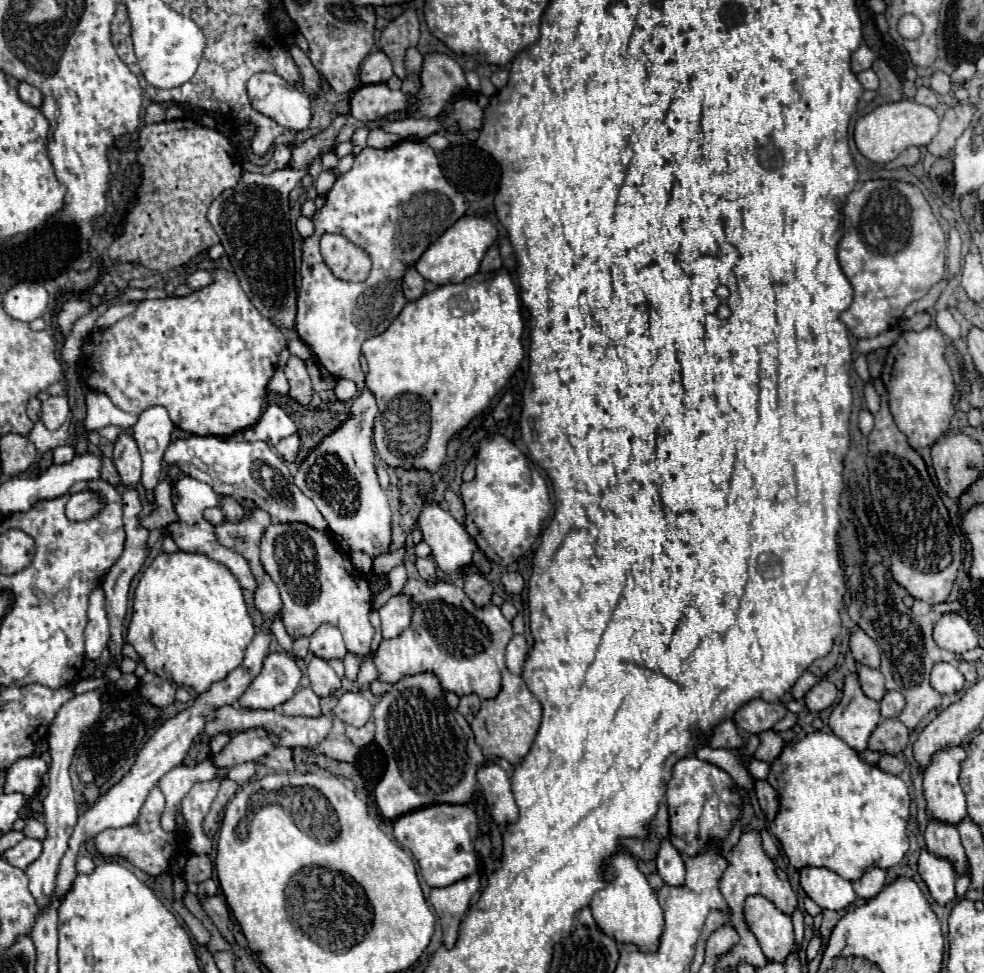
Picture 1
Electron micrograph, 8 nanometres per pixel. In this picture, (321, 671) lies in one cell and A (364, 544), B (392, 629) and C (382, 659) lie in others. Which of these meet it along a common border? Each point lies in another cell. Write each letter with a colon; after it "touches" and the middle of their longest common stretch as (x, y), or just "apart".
A: apart
B: apart
C: apart

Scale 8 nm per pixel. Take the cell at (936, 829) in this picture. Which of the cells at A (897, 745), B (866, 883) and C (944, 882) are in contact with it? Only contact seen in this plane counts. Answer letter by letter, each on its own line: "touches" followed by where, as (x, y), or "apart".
A: apart
B: apart
C: touches (944, 859)

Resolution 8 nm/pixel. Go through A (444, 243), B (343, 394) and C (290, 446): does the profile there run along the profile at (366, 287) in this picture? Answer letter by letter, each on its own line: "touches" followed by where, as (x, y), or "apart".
A: touches (437, 239)
B: touches (350, 380)
C: apart

